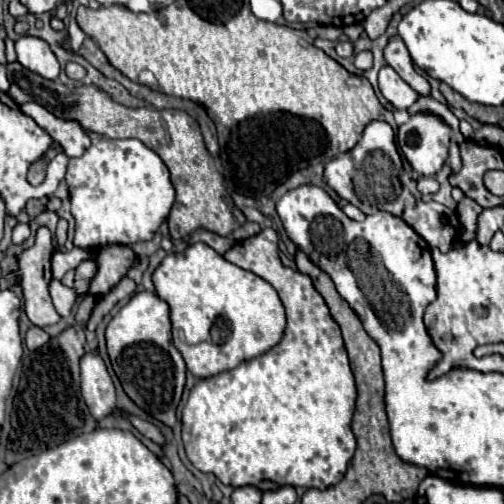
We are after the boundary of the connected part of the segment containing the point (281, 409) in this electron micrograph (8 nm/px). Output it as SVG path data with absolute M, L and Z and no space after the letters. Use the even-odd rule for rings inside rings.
M263 229L259 235L239 241L223 257L273 285L287 313L287 327L281 343L267 353L241 363L239 367L219 373L217 377L199 379L191 389L183 409L183 445L189 461L203 473L213 473L223 485L257 487L259 491L279 489L283 485L305 489L327 489L339 483L355 451L351 419L355 411L355 379L349 367L347 351L339 325L333 321L325 301L313 287L309 275L283 267L277 253L277 233Z

